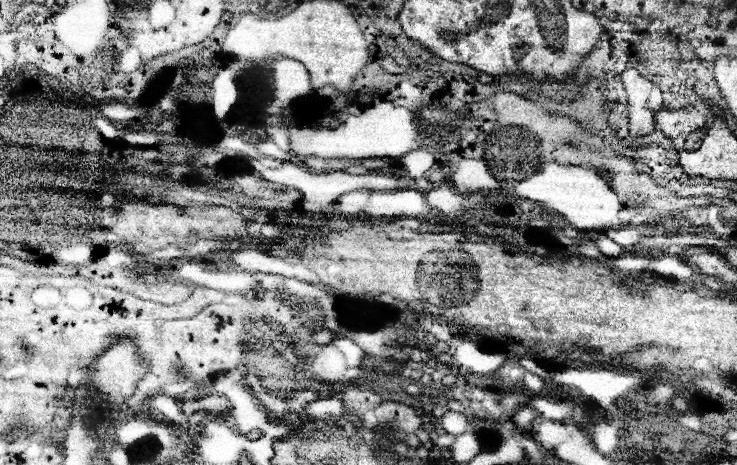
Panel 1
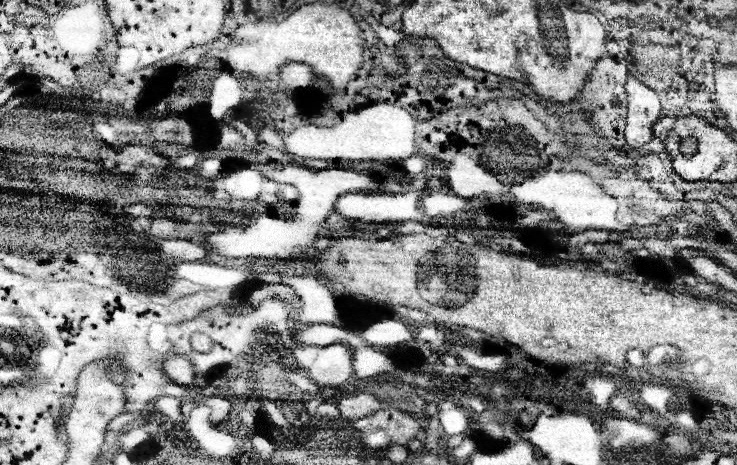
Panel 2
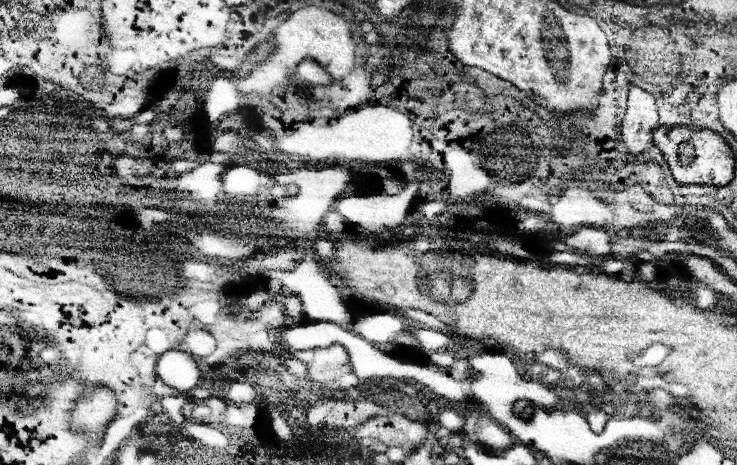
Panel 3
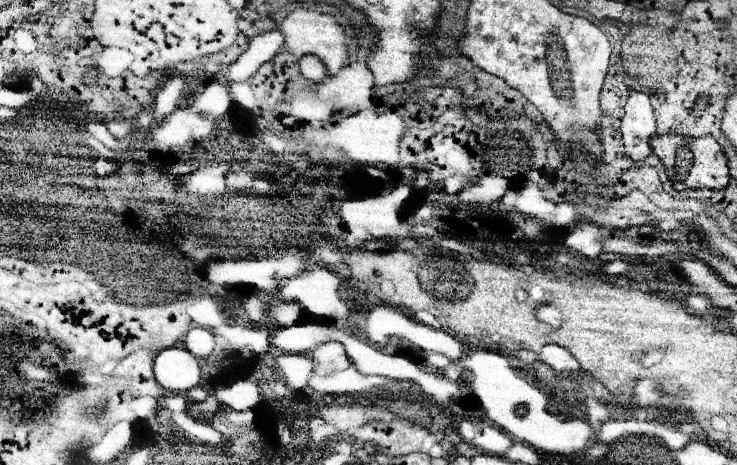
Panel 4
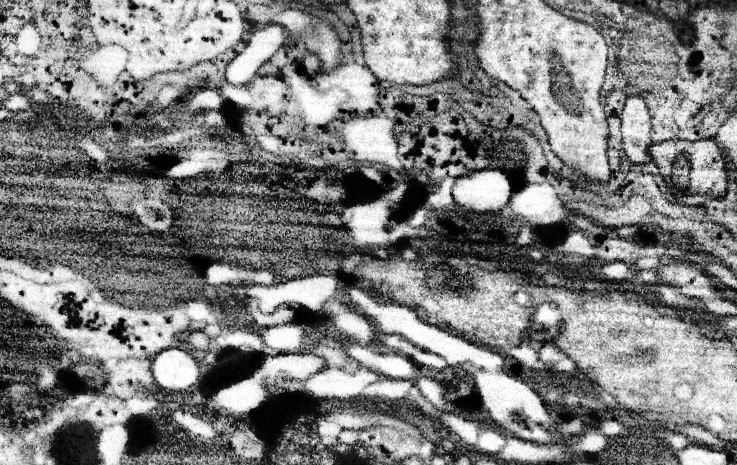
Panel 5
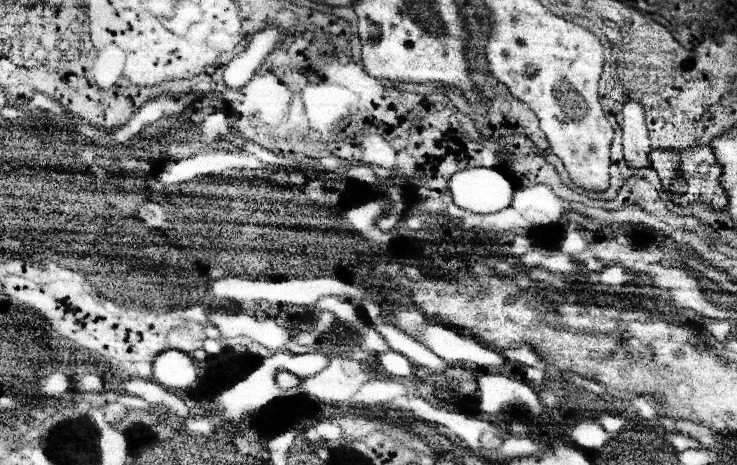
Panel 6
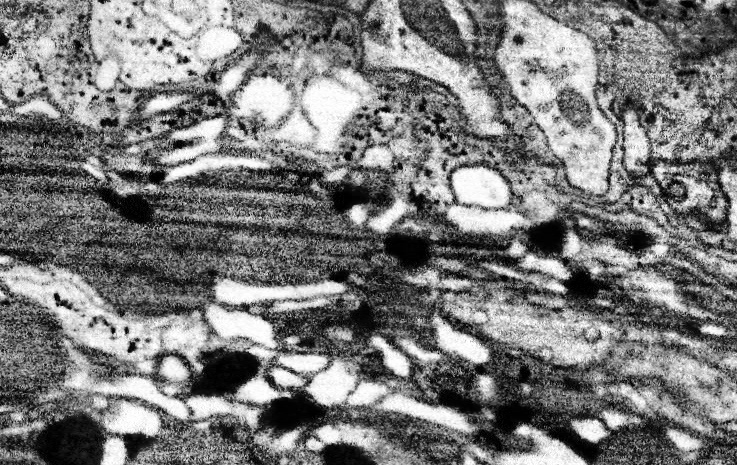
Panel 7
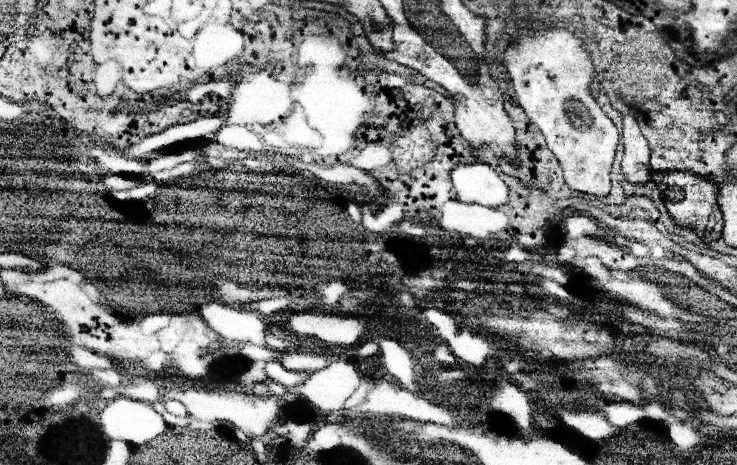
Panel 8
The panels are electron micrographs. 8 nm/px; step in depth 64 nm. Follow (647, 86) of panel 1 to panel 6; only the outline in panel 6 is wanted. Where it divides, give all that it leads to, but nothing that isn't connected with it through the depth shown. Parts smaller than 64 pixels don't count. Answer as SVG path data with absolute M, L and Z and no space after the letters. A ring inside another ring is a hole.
M626 102L624 104L624 124L622 124L622 146L626 154L626 162L632 168L650 168L648 152L650 148L650 138L648 138L648 128L644 122L644 108L640 102Z

